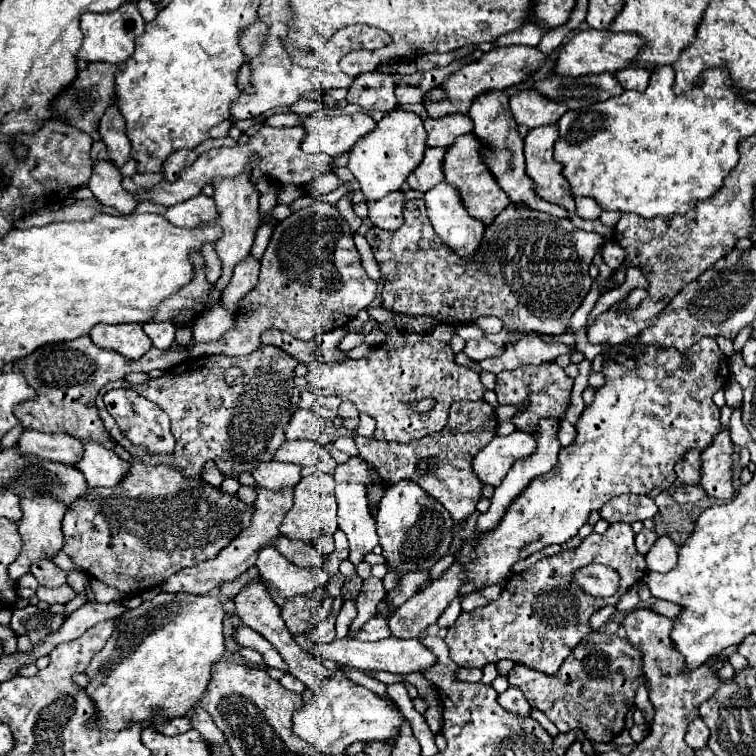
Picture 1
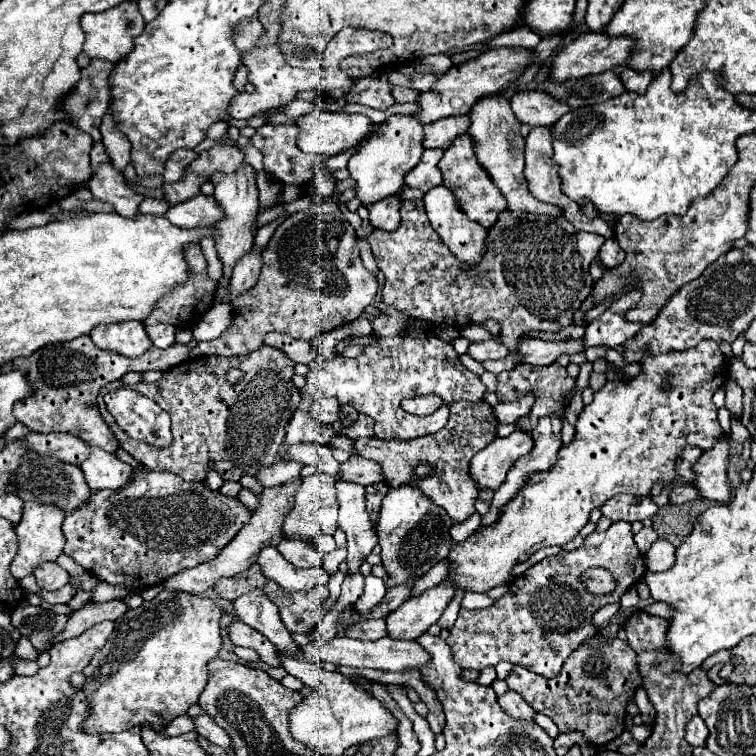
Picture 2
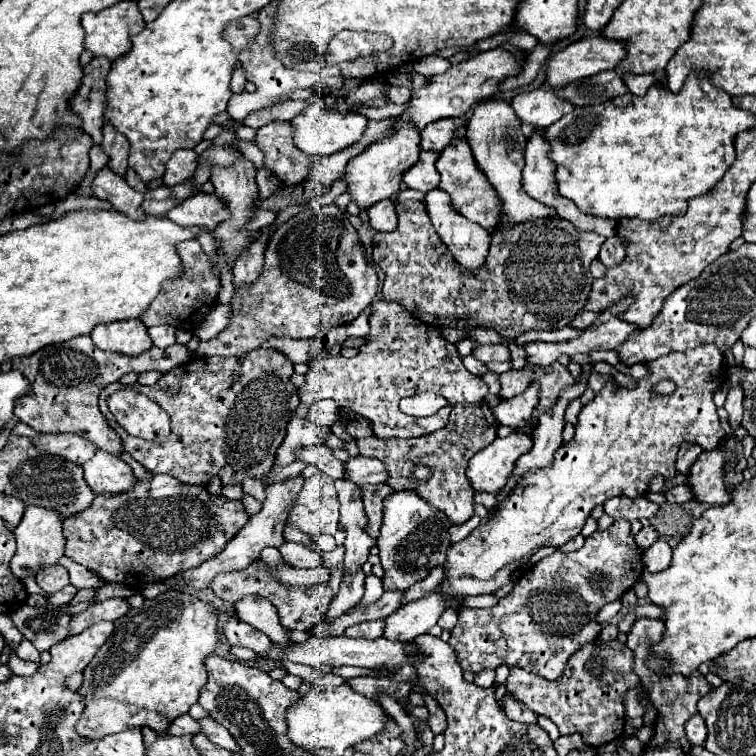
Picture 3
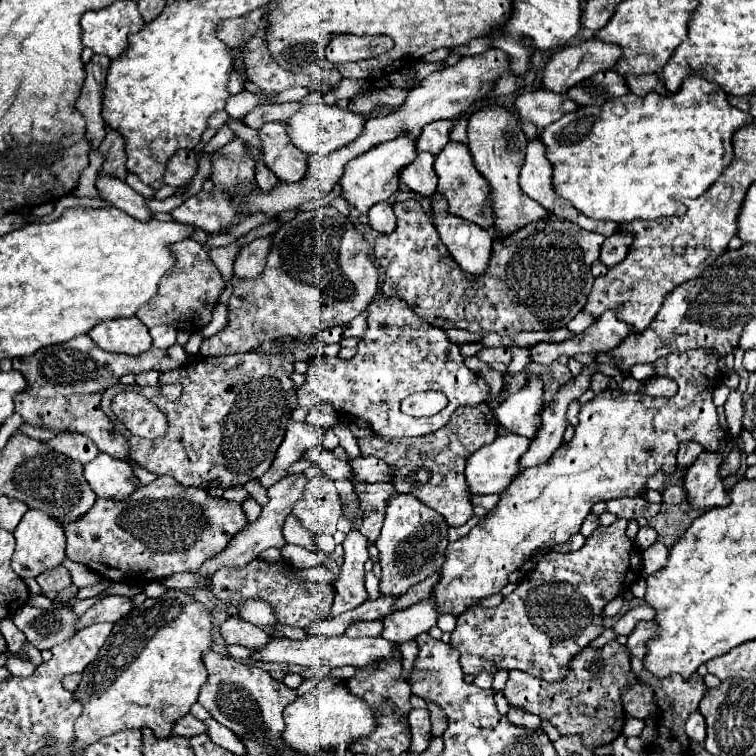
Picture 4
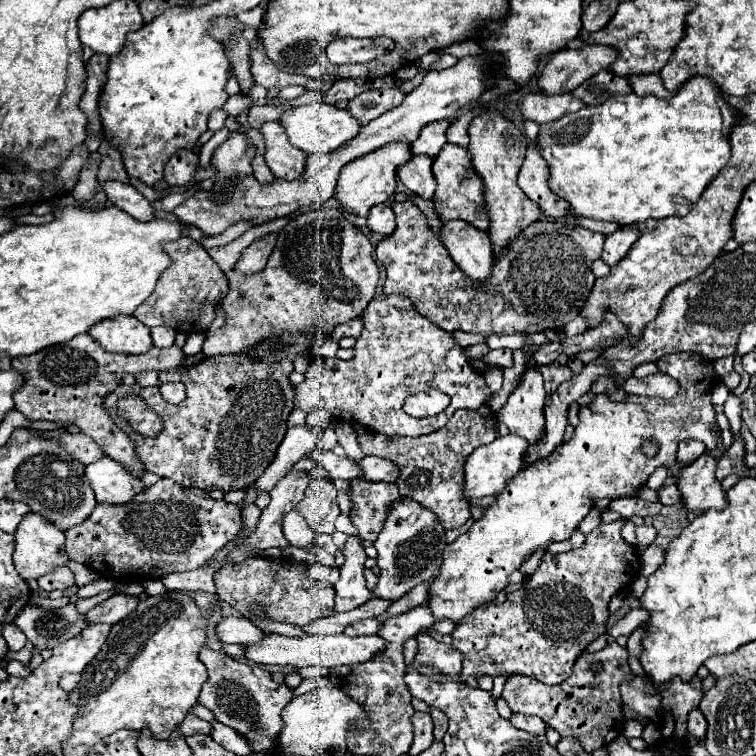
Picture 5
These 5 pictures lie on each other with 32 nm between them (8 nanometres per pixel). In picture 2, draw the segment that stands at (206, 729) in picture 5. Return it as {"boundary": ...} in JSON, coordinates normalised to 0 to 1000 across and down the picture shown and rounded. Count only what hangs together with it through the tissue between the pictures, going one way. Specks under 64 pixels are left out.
{"boundary":[[[243,944],[243,947],[235,947],[235,950],[230,950],[214,968],[217,971],[222,971],[222,974],[235,974],[235,971],[246,971],[246,968],[257,968],[259,966],[259,958],[257,958],[257,952],[249,947],[249,944]]]}

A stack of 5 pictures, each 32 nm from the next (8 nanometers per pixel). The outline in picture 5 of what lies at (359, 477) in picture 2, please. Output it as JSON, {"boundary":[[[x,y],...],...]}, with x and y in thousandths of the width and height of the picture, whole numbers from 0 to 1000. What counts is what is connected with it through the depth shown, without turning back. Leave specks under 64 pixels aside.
{"boundary":[[[484,603],[476,616],[481,619],[481,632],[484,635],[497,635],[497,638],[524,638],[529,630],[526,614],[519,608],[503,606],[503,603]]]}

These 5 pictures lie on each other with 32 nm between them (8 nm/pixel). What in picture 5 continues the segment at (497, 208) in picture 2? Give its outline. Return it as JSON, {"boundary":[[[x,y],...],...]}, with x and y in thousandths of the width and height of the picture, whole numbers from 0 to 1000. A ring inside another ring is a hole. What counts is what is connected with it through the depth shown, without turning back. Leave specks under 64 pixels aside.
{"boundary":[[[587,190],[582,204],[571,214],[571,230],[577,235],[574,254],[574,280],[585,294],[593,291],[614,291],[632,304],[646,304],[646,286],[640,286],[640,265],[635,265],[635,233],[624,225],[624,212],[619,198],[603,190]],[[608,280],[608,283],[606,283]]]}

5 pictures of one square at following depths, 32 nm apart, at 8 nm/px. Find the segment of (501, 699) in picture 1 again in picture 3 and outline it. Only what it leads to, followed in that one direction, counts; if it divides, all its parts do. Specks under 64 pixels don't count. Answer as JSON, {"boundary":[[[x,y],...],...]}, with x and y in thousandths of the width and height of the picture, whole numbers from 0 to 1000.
{"boundary":[[[672,917],[667,919],[665,937],[668,944],[679,954],[694,958],[710,958],[710,946],[697,934],[677,923]]]}

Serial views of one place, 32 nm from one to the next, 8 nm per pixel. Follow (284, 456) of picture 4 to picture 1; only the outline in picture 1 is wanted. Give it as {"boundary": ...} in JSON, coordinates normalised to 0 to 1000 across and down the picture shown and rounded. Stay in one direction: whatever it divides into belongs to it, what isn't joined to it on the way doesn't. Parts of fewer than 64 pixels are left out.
{"boundary":[[[394,540],[378,566],[378,582],[418,582],[426,590],[442,585],[452,574],[458,574],[455,566],[447,569],[437,556],[418,553],[410,540]]]}

